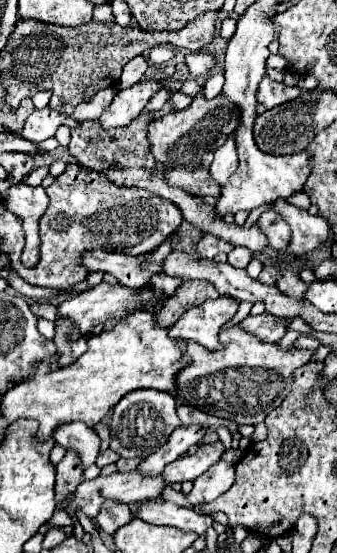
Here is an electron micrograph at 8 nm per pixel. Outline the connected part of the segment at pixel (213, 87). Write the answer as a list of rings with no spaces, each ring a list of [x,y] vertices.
[[[223,72],[211,74],[211,76],[205,80],[205,84],[203,84],[203,96],[205,96],[207,100],[219,96],[219,94],[221,94],[221,88],[223,88],[223,82],[225,82]]]

